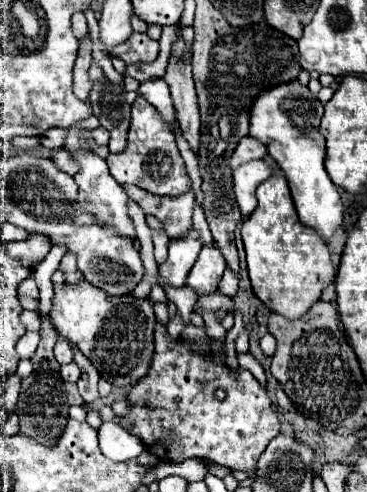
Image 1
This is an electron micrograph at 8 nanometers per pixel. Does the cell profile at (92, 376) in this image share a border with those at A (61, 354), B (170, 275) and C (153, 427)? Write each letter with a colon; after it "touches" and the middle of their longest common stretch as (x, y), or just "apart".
A: touches (72, 351)
B: apart
C: apart

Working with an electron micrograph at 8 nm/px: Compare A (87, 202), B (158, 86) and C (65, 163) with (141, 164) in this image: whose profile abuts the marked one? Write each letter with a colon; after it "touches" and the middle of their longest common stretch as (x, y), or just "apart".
A: touches (111, 174)
B: touches (155, 109)
C: apart

